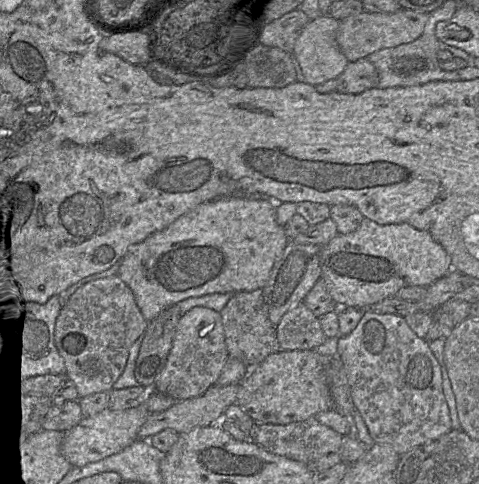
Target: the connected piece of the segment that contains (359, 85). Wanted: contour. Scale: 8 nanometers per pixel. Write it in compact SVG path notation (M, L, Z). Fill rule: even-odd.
M363 58L348 63L341 75L336 79L336 92L343 94L359 94L376 88L379 76L377 68L370 60Z

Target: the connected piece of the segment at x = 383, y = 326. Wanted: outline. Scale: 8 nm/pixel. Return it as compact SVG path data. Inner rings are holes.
M365 309L354 330L339 336L337 357L342 361L355 409L363 418L376 444L388 444L403 455L412 448L434 441L452 429L449 408L442 389L440 365L429 348L408 326L404 317Z

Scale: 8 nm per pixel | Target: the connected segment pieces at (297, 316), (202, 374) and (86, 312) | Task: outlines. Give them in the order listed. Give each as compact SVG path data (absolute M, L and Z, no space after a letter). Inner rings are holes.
M304 304L286 312L276 326L280 350L314 350L326 340L320 320Z
M196 307L180 318L166 363L152 389L177 401L199 396L216 383L228 356L221 314Z
M118 276L89 282L73 293L56 318L54 341L65 364L64 375L75 384L79 398L113 389L126 367L132 344L145 334L148 323L136 304L133 292Z

